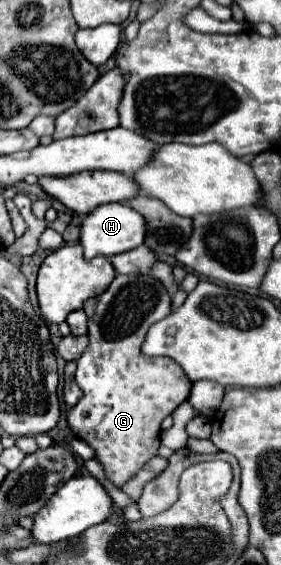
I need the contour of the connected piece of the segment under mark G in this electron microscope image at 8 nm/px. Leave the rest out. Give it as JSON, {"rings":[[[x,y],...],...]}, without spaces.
{"rings":[[[117,275],[113,283],[107,287],[103,295],[97,297],[97,303],[91,305],[89,313],[89,347],[77,361],[75,381],[83,391],[79,403],[69,411],[67,421],[71,431],[85,441],[93,451],[95,459],[101,463],[105,477],[121,489],[129,477],[137,475],[137,471],[157,455],[159,451],[159,433],[161,421],[181,405],[191,391],[191,381],[185,377],[183,369],[175,361],[159,361],[153,357],[145,357],[141,353],[141,345],[147,329],[167,317],[171,313],[171,297],[167,289],[149,275]]]}

